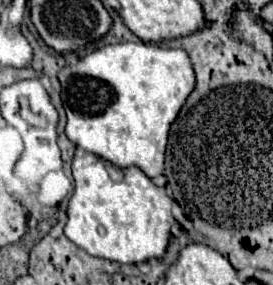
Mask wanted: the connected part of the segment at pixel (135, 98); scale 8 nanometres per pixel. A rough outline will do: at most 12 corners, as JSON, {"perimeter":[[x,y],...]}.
{"perimeter":[[107,44],[57,72],[75,146],[163,175],[185,50]]}

